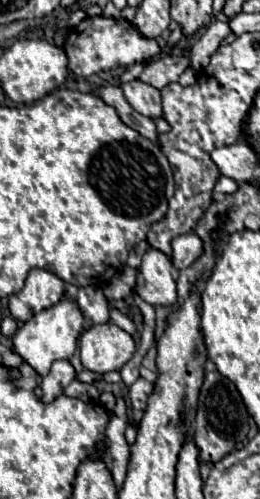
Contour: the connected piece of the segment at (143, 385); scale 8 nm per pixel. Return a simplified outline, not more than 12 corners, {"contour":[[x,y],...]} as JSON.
{"contour":[[145,378],[129,388],[131,406],[135,410],[147,408],[147,398],[153,384]]}

